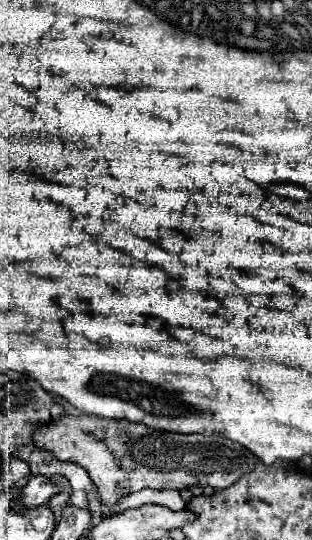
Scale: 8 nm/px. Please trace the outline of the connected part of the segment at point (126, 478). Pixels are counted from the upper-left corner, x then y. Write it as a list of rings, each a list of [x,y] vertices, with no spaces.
[[[63,415],[45,427],[35,429],[35,443],[53,451],[59,459],[73,459],[91,477],[101,491],[101,501],[107,507],[119,503],[123,495],[141,491],[145,487],[185,489],[185,487],[211,487],[227,489],[243,475],[251,473],[257,457],[243,445],[219,435],[179,435],[149,429],[125,419],[99,419],[91,415]]]

